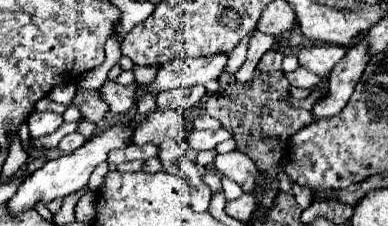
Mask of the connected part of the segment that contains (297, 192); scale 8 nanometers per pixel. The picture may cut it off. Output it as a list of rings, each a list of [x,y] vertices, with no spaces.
[[[294,184],[294,186],[292,186],[292,196],[294,196],[296,204],[298,204],[302,210],[312,204],[312,192],[308,192],[308,188],[300,188],[298,184]]]

